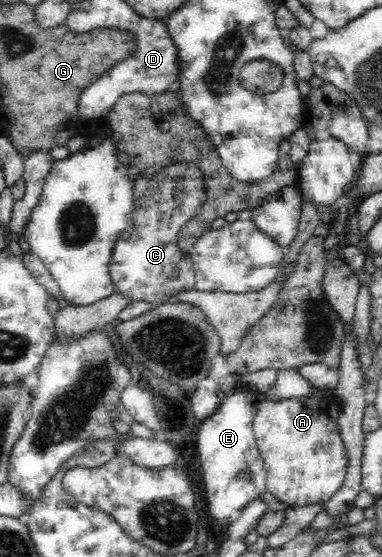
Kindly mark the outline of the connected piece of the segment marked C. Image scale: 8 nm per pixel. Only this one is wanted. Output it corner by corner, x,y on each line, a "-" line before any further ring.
178,162
158,170
154,177
137,177
134,181
133,223
121,233
113,247
110,261
110,278
113,279
114,293
128,296
132,301
150,301
160,304
180,292
192,290
195,276
188,253
183,253
178,245
178,232
199,211
205,199
202,170
192,162

